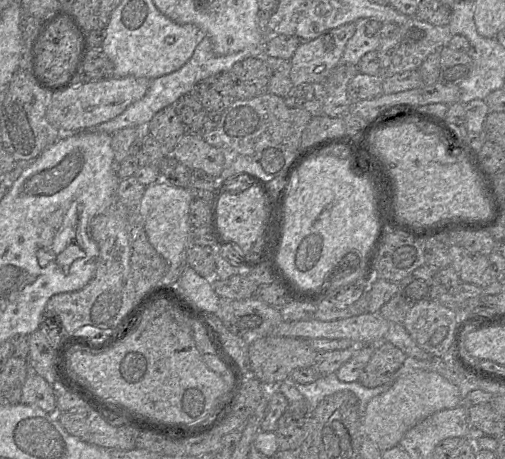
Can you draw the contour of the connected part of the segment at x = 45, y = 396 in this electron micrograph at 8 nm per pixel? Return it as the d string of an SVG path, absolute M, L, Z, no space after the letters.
M31 371L22 385L21 403L39 407L47 413L57 413L57 387Z

